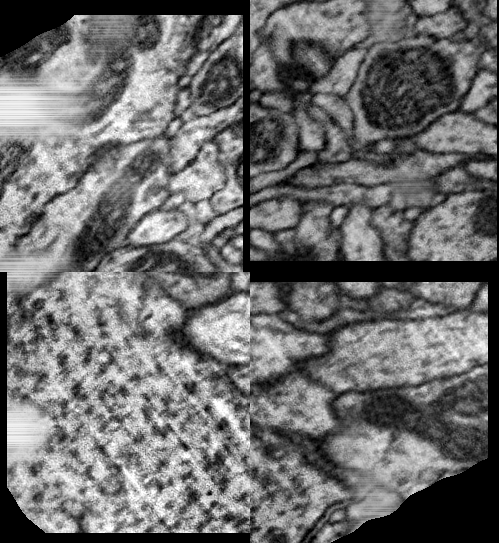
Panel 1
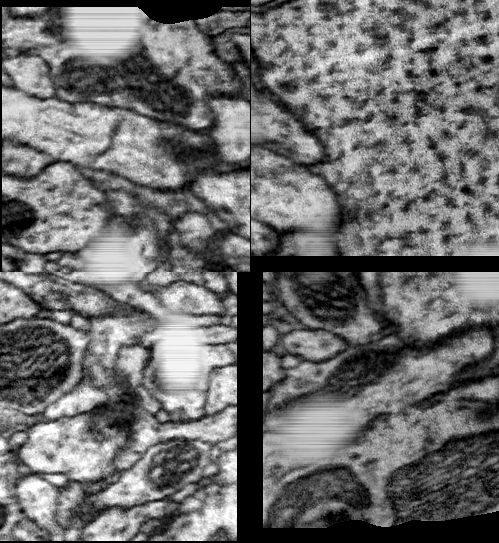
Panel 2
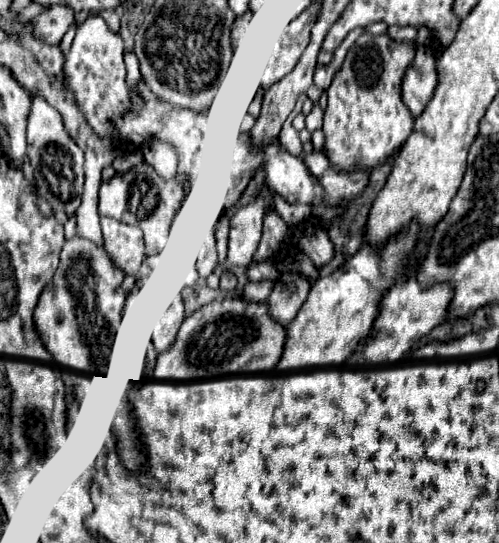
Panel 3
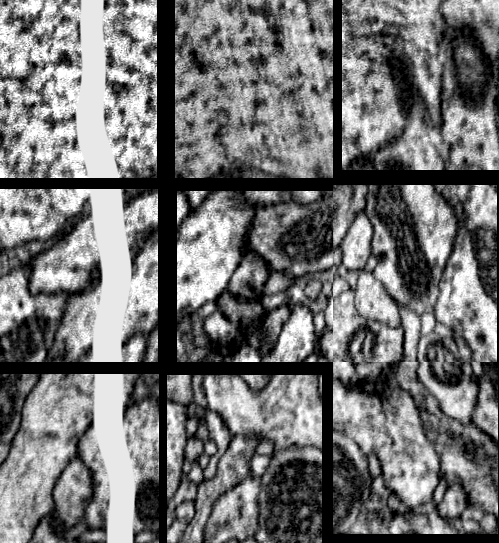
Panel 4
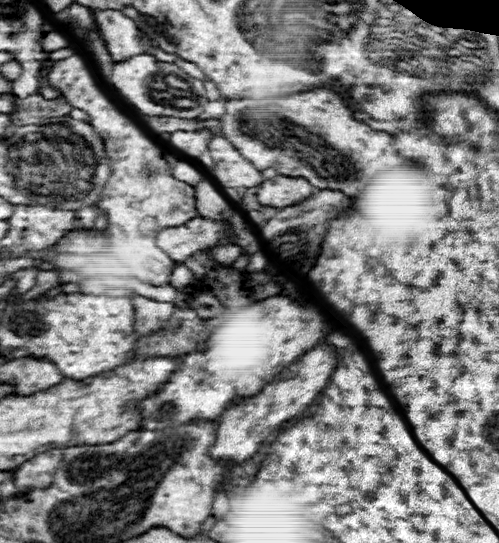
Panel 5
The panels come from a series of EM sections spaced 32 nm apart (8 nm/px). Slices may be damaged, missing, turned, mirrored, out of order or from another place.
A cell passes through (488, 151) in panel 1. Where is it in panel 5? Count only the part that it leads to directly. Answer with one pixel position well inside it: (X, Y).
(31, 228)

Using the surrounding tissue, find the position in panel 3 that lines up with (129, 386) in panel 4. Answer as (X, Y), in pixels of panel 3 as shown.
(387, 188)

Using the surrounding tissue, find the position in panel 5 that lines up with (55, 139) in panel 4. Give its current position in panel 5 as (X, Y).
(357, 452)

